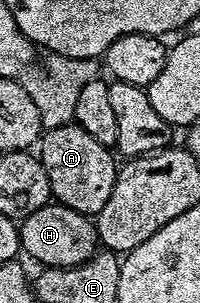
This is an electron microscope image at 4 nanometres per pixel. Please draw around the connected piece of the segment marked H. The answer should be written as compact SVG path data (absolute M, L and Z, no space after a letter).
M51 201L45 207L36 209L36 213L27 215L20 223L20 247L47 267L75 267L87 263L99 250L98 229L95 220L82 215L76 209L64 207L57 201Z

